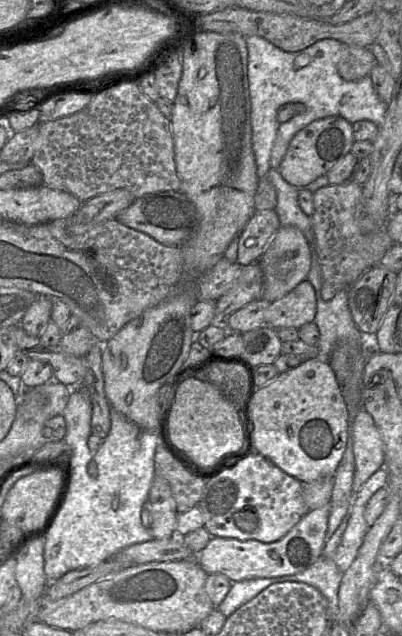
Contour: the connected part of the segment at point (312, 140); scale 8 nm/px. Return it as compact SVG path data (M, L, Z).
M340 116L315 120L295 134L278 168L283 179L296 188L303 188L326 173L351 152L352 124Z

